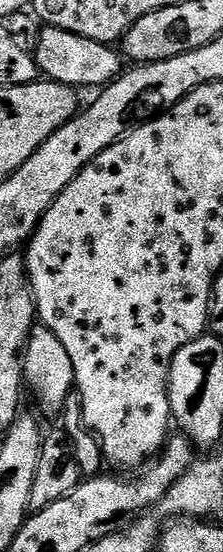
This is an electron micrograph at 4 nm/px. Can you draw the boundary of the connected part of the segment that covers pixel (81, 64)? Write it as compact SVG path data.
M43 26L40 31L33 53L44 79L76 88L102 88L114 82L125 69L125 59L114 45L89 40L89 36L77 36L77 32L65 32L65 28Z

